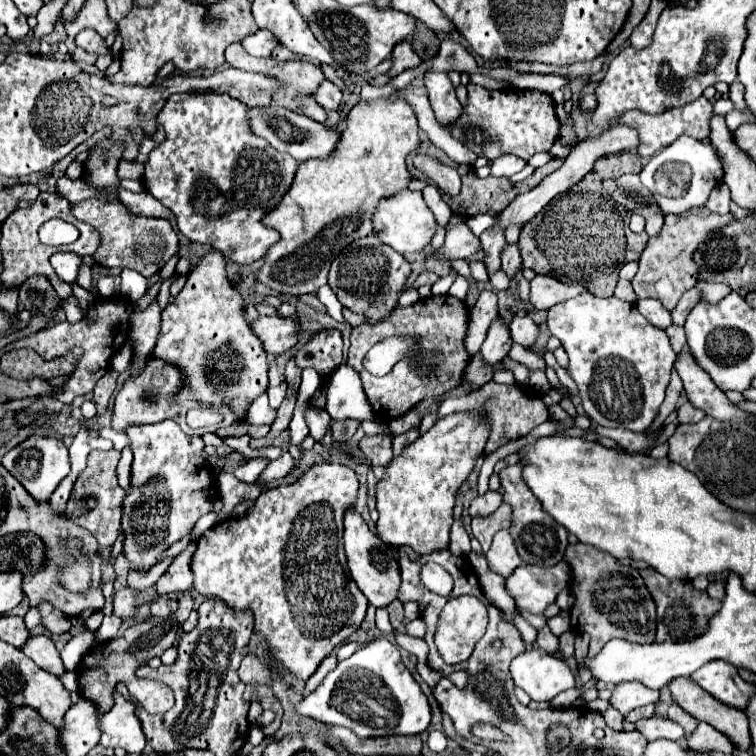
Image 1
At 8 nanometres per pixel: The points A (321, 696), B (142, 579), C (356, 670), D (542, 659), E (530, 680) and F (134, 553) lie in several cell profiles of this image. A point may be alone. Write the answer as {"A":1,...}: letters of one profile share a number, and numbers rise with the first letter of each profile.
{"A":1,"B":2,"C":1,"D":3,"E":3,"F":4}

